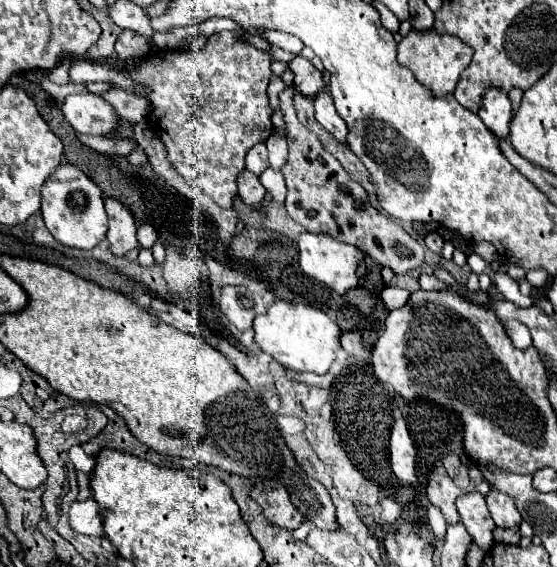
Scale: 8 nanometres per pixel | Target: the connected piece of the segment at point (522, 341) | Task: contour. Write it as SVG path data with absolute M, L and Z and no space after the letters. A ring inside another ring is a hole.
M514 319L506 321L504 325L506 325L506 331L508 331L510 339L512 339L516 345L522 345L522 349L532 345L532 337L530 337L530 331L526 329L526 325L522 325L520 321L514 321Z

